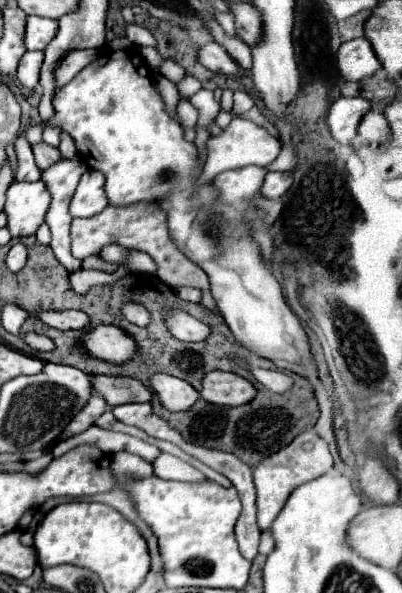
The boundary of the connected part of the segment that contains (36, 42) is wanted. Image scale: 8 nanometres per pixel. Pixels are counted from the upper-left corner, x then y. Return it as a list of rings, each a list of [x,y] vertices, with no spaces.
[[[28,16],[28,26],[26,26],[26,48],[28,50],[44,50],[50,40],[56,36],[58,32],[58,22],[56,20],[48,20],[48,18],[40,18],[40,16]]]

